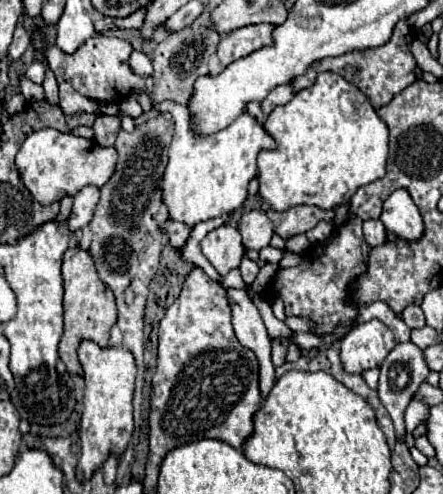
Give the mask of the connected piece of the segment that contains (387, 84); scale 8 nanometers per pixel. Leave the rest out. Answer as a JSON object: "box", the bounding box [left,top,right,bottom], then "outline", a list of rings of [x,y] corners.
{"box":[292,20,416,108],"outline":[[[400,20],[394,28],[394,34],[390,38],[390,42],[386,42],[384,46],[378,46],[378,48],[368,48],[368,50],[360,50],[360,52],[348,52],[344,56],[338,56],[338,58],[324,58],[320,62],[316,62],[314,68],[310,68],[304,76],[298,76],[292,86],[294,86],[294,92],[300,92],[302,88],[308,88],[316,76],[324,70],[330,70],[330,72],[336,72],[340,74],[342,78],[346,78],[346,82],[358,86],[366,96],[368,100],[372,102],[374,108],[380,108],[384,104],[388,104],[398,92],[402,92],[406,86],[410,86],[414,80],[416,80],[416,60],[410,52],[410,42],[414,38],[414,32],[412,28],[408,26],[406,20]]]}

